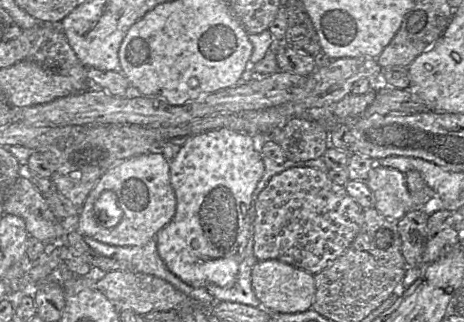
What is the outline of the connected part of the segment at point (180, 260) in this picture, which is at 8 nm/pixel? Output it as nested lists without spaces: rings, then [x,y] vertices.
[[[219,128],[198,134],[188,139],[178,150],[177,154],[170,160],[170,181],[175,191],[177,205],[176,213],[170,223],[156,235],[156,243],[159,255],[172,273],[184,282],[195,287],[205,287],[214,284],[220,287],[231,287],[237,278],[240,263],[243,259],[244,250],[248,241],[252,238],[253,220],[255,217],[254,191],[265,170],[263,156],[255,149],[253,137],[239,133],[227,128]]]

